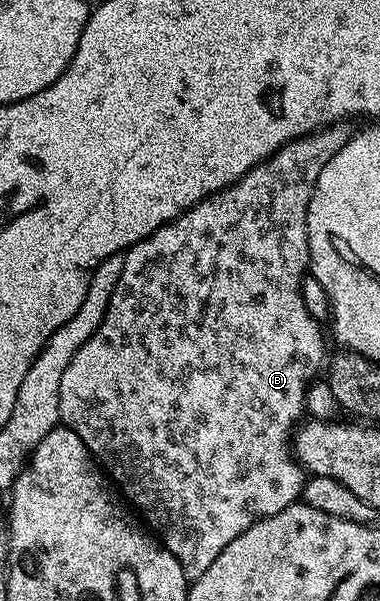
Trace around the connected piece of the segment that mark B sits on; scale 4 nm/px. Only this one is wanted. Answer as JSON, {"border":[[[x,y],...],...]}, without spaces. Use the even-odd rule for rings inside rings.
{"border":[[[334,124],[329,128],[323,128],[313,134],[305,134],[302,138],[294,139],[293,142],[288,143],[286,146],[281,146],[271,158],[265,158],[259,166],[253,166],[244,177],[233,182],[228,188],[217,190],[214,194],[209,194],[201,202],[197,202],[193,208],[185,210],[179,218],[174,218],[168,224],[164,224],[159,230],[152,232],[147,238],[140,240],[135,246],[125,251],[124,272],[120,272],[120,280],[112,292],[112,300],[108,304],[108,312],[104,312],[104,320],[100,324],[100,328],[96,328],[96,332],[92,332],[88,344],[84,344],[84,348],[80,348],[80,352],[76,352],[76,356],[72,356],[72,364],[68,364],[68,368],[64,368],[64,377],[60,380],[61,425],[67,426],[69,430],[76,432],[80,436],[80,440],[84,440],[84,444],[90,449],[98,465],[108,475],[109,481],[120,491],[121,497],[141,515],[144,522],[144,517],[146,517],[147,523],[145,522],[145,525],[153,531],[158,541],[165,546],[166,550],[172,552],[172,556],[176,556],[176,560],[180,564],[180,568],[184,568],[184,576],[188,580],[204,576],[204,572],[208,572],[208,568],[212,565],[212,560],[216,560],[216,556],[220,556],[220,552],[224,552],[224,548],[228,548],[228,544],[232,544],[232,540],[236,540],[236,536],[240,536],[240,532],[244,532],[250,525],[258,522],[261,518],[271,518],[272,516],[276,516],[276,512],[284,512],[284,508],[293,506],[302,497],[304,471],[302,465],[298,463],[297,458],[292,453],[292,435],[306,409],[306,390],[309,388],[310,383],[315,381],[318,374],[316,373],[317,370],[321,366],[323,369],[324,366],[324,358],[322,362],[322,330],[318,327],[321,325],[319,319],[314,318],[312,312],[308,312],[308,308],[304,304],[304,296],[302,295],[302,280],[310,265],[306,213],[308,212],[308,204],[310,203],[310,197],[314,191],[318,174],[324,168],[324,164],[328,164],[328,160],[332,160],[332,156],[336,156],[336,152],[340,152],[340,148],[344,148],[344,144],[348,144],[348,140],[351,137],[352,130],[349,130],[346,124]]]}

